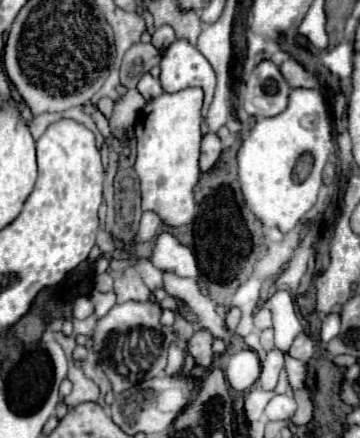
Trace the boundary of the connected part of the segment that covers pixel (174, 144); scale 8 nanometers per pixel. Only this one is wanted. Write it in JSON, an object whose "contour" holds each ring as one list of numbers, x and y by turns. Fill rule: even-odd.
{"contour":[[186,88,176,94,162,94,156,100,150,102,150,112,146,108,146,114,140,114,136,122,136,174,140,178,140,190,142,190,142,210,152,210,160,216,160,220,166,226,180,228,193,222,196,217,196,203,192,190,198,182,200,174,200,140,202,140,202,88]]}

